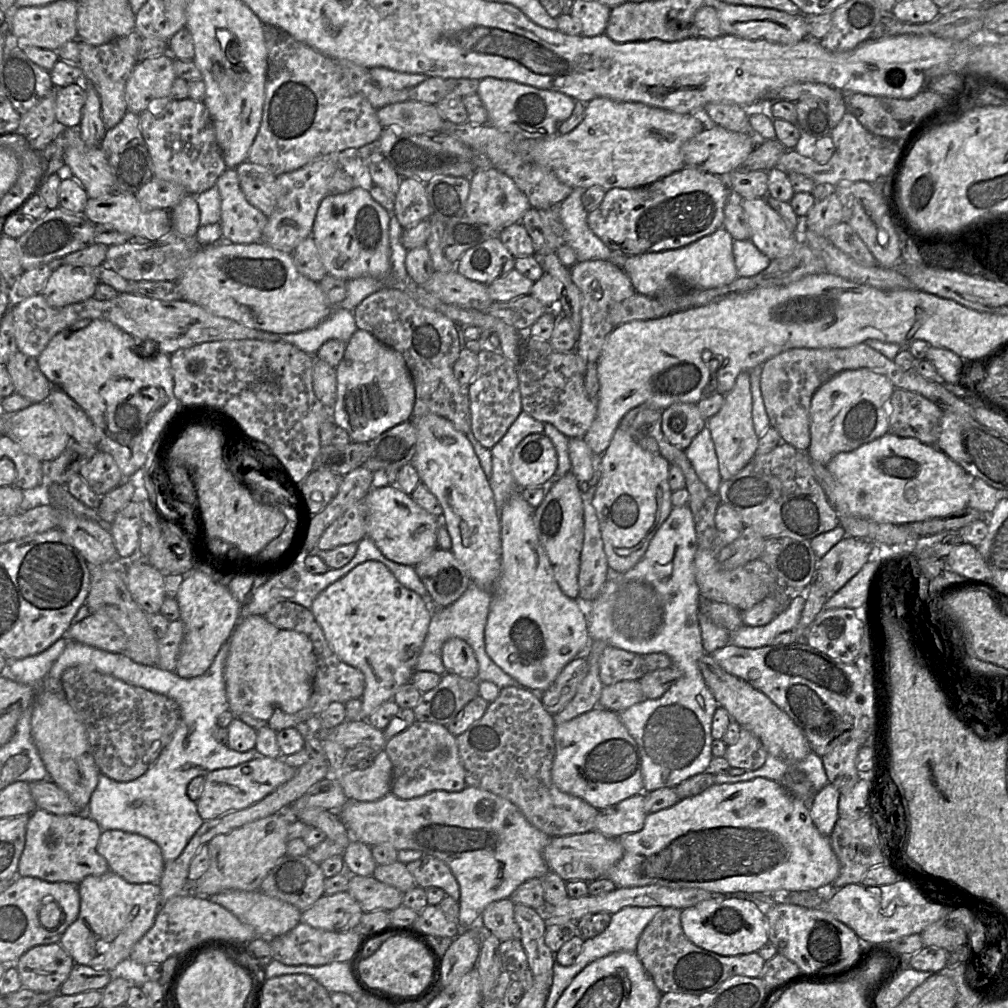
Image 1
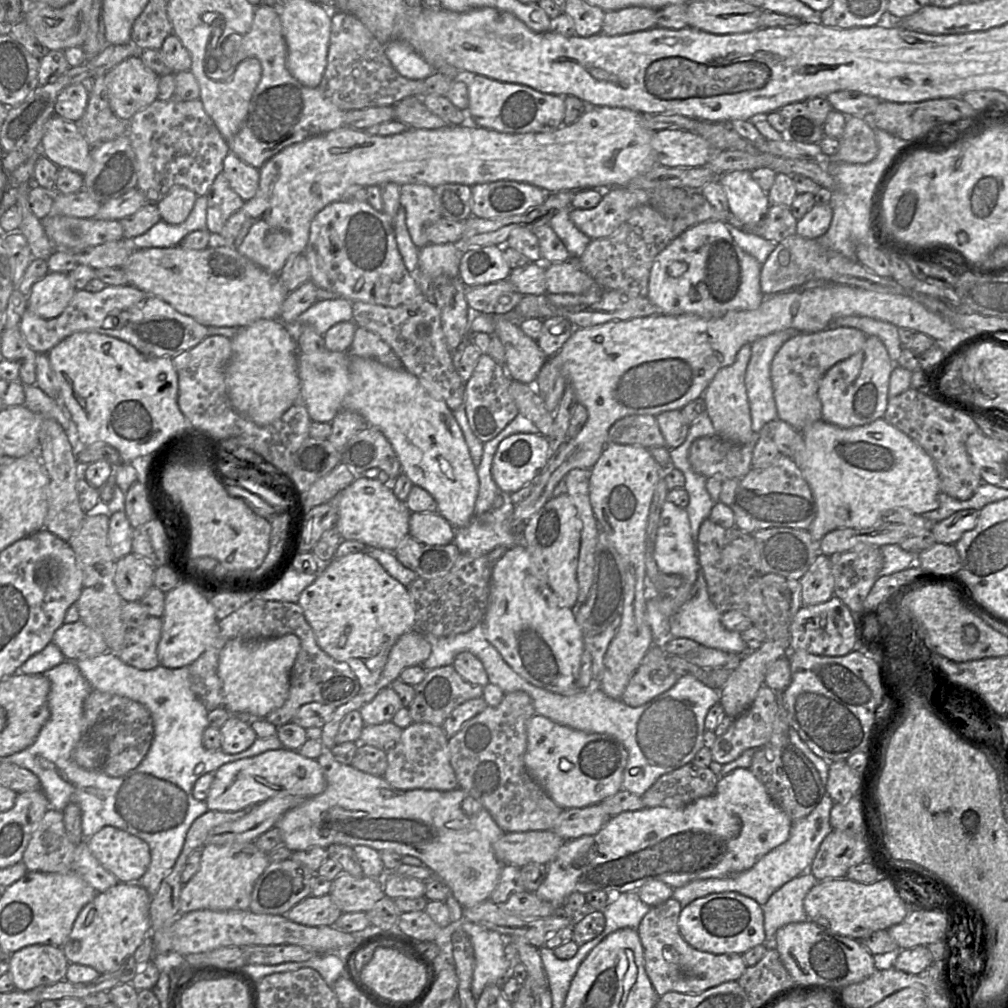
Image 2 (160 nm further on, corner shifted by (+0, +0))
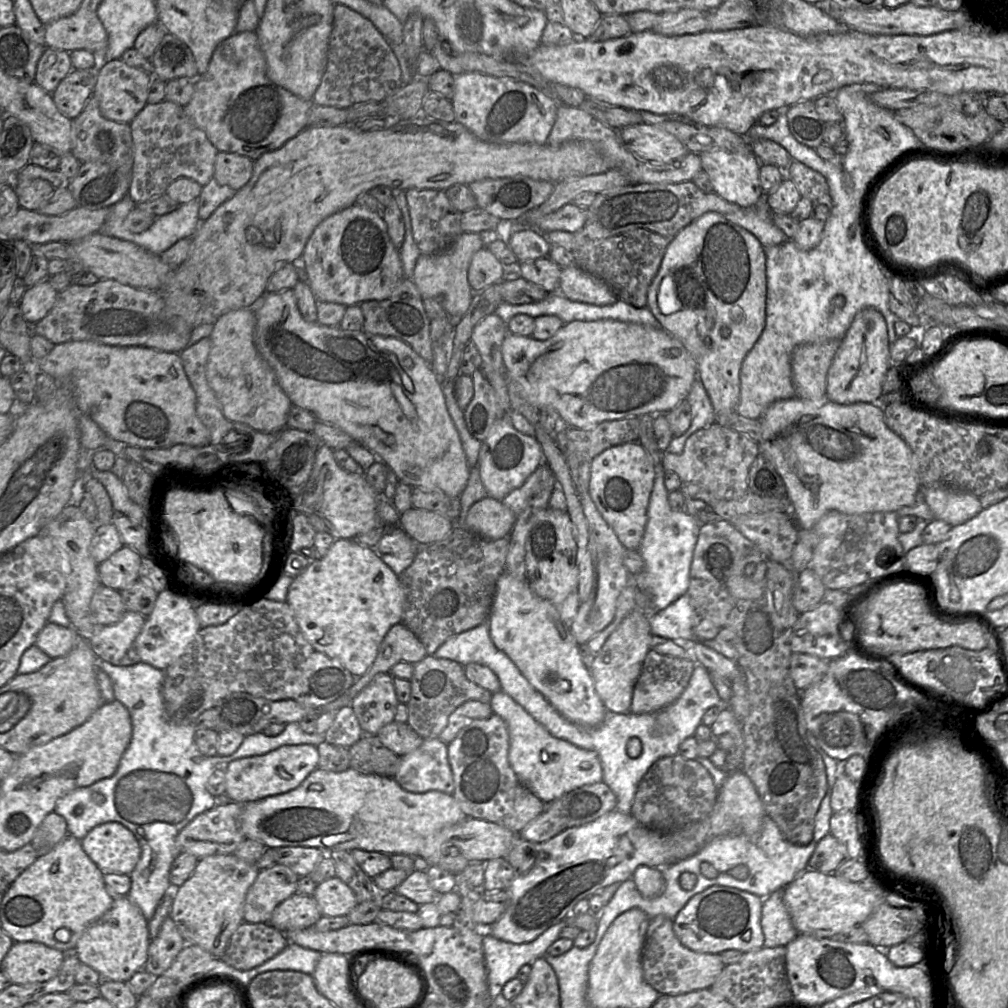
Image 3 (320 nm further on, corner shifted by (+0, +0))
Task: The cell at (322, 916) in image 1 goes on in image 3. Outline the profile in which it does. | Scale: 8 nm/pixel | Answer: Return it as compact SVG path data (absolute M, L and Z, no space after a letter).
M295 893L273 911L269 923L282 932L313 928L322 917L312 896Z

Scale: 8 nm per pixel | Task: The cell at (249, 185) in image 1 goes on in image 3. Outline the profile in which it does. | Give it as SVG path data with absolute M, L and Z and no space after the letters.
M218 152L215 158L213 177L221 185L240 190L251 179L254 161L246 156Z

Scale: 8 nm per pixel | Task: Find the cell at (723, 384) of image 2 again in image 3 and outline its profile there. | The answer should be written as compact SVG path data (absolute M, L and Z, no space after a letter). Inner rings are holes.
M706 212L693 222L681 229L668 244L659 270L651 282L647 292L647 307L651 310L663 329L679 339L688 352L692 355L698 366L698 376L711 400L715 413L730 413L736 411L740 398L740 369L746 355L753 348L765 327L766 319L766 254L760 241L749 231L729 221L717 212ZM728 328L728 337L721 335L721 329Z

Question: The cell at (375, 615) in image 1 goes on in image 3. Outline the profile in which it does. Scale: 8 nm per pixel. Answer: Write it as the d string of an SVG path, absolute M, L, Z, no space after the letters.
M335 539L322 559L311 561L307 569L294 578L287 602L305 639L317 651L338 660L355 678L367 673L384 636L393 625L402 623L403 617L403 589L398 576L383 562L376 548L352 539Z

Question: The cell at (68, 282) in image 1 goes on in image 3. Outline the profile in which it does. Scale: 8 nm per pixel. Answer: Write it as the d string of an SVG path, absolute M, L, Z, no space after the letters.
M47 279L26 289L19 305L30 326L33 327L50 312L58 293Z

